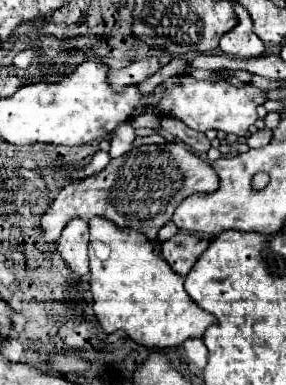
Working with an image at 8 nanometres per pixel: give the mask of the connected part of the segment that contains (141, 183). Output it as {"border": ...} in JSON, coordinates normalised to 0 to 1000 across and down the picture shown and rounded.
{"border":[[[514,374],[451,390],[444,400],[388,416],[353,447],[290,473],[234,478],[171,545],[143,561],[143,613],[122,623],[150,670],[178,675],[206,608],[248,566],[290,566],[311,577],[325,561],[374,566],[416,592],[486,597],[514,623],[542,629],[549,603],[598,571],[605,545],[668,504],[738,504],[766,488],[766,457],[696,405],[640,384],[633,374]]]}

